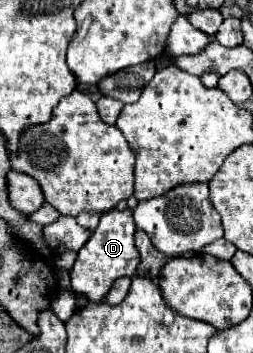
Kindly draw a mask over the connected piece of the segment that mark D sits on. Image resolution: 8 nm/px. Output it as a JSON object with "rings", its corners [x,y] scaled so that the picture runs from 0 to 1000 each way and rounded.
{"rings":[[[443,592],[403,603],[395,637],[348,677],[348,688],[308,711],[308,728],[292,739],[277,790],[285,790],[285,819],[308,830],[332,830],[348,847],[372,858],[403,853],[411,836],[427,830],[435,807],[466,785],[530,785],[538,779],[538,751],[553,739],[553,722],[530,700],[530,615],[514,592]]]}

